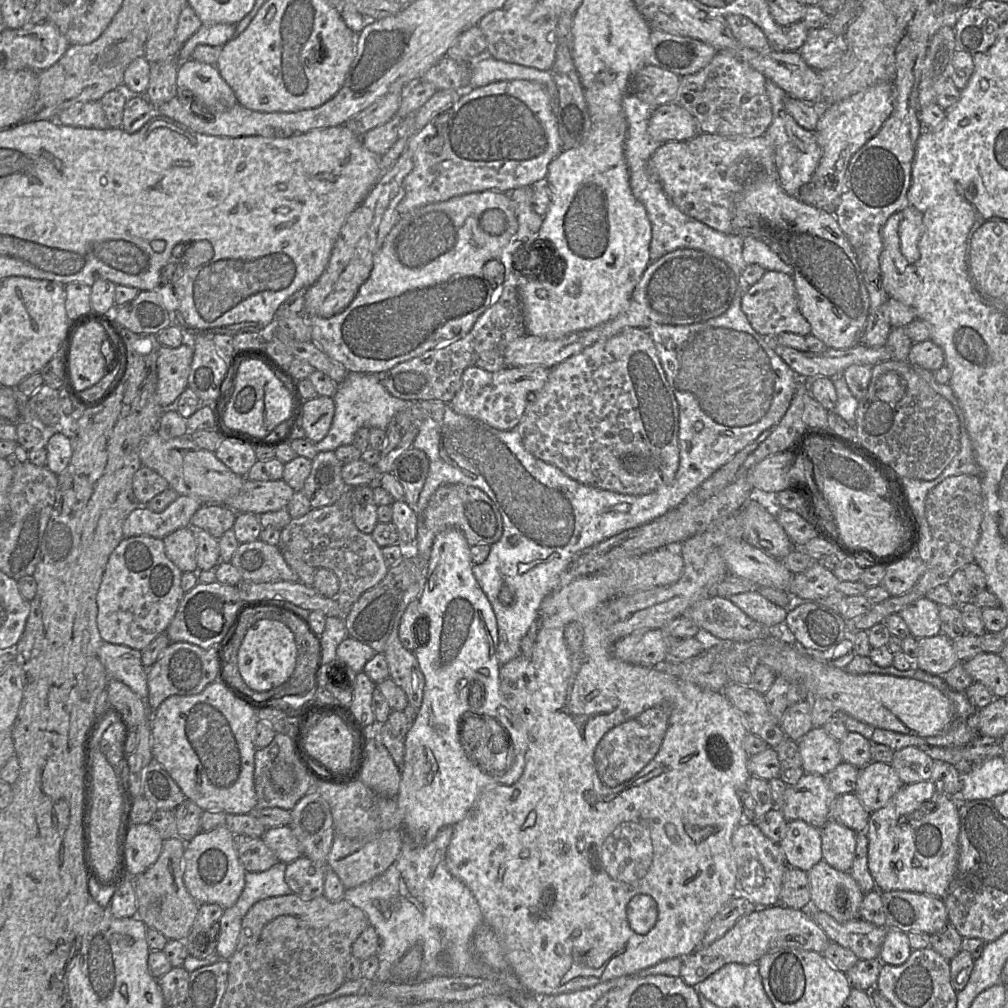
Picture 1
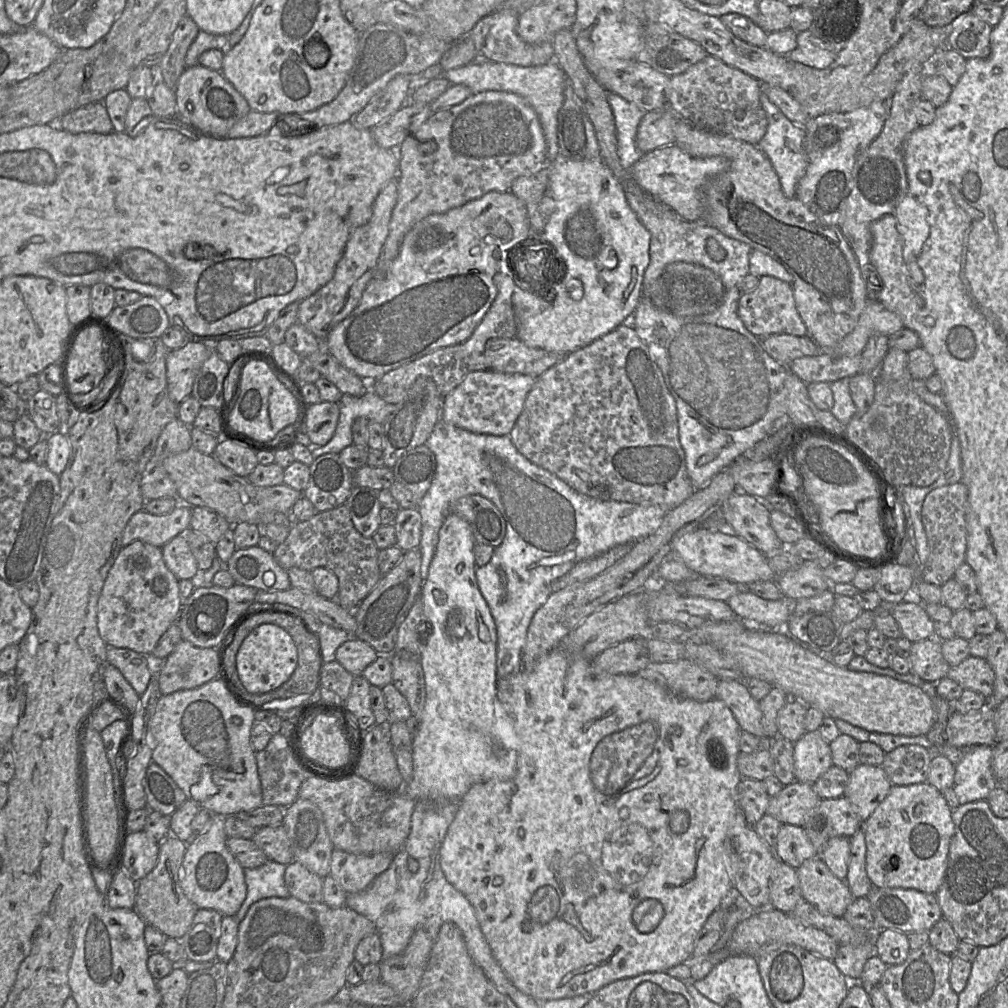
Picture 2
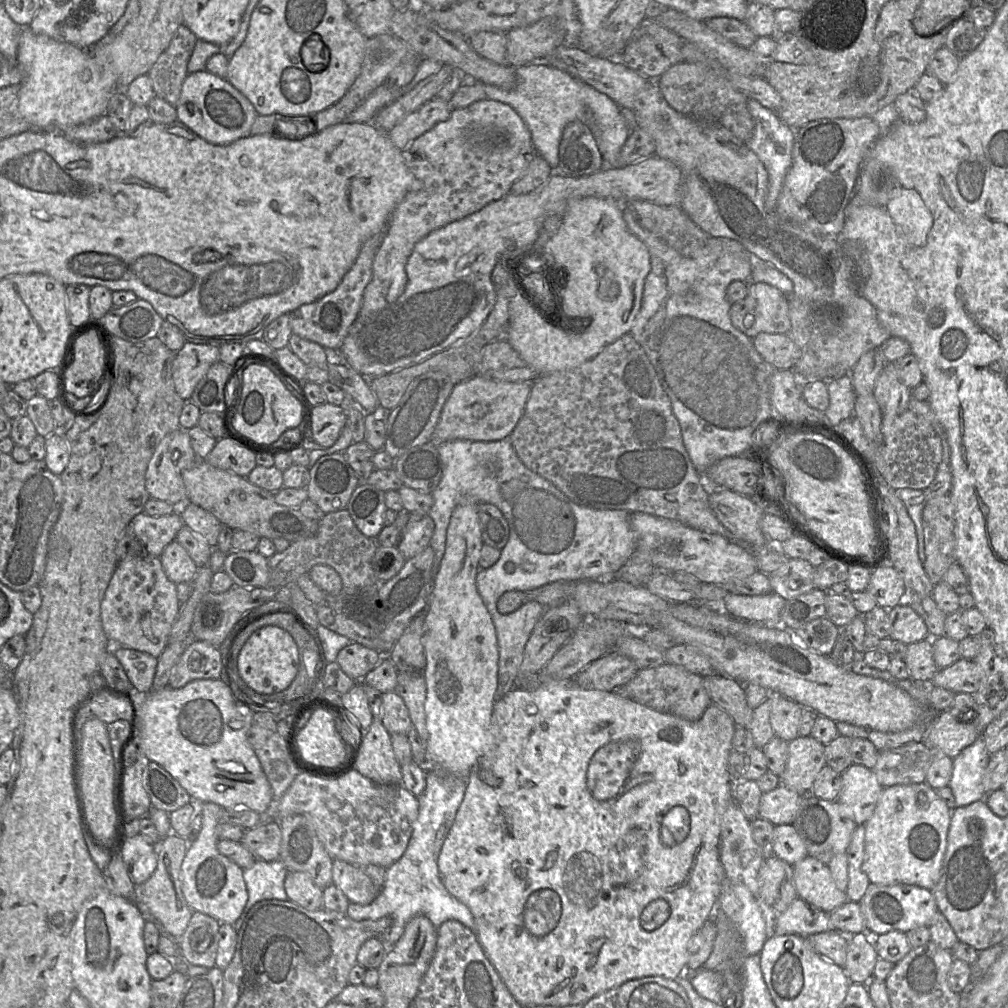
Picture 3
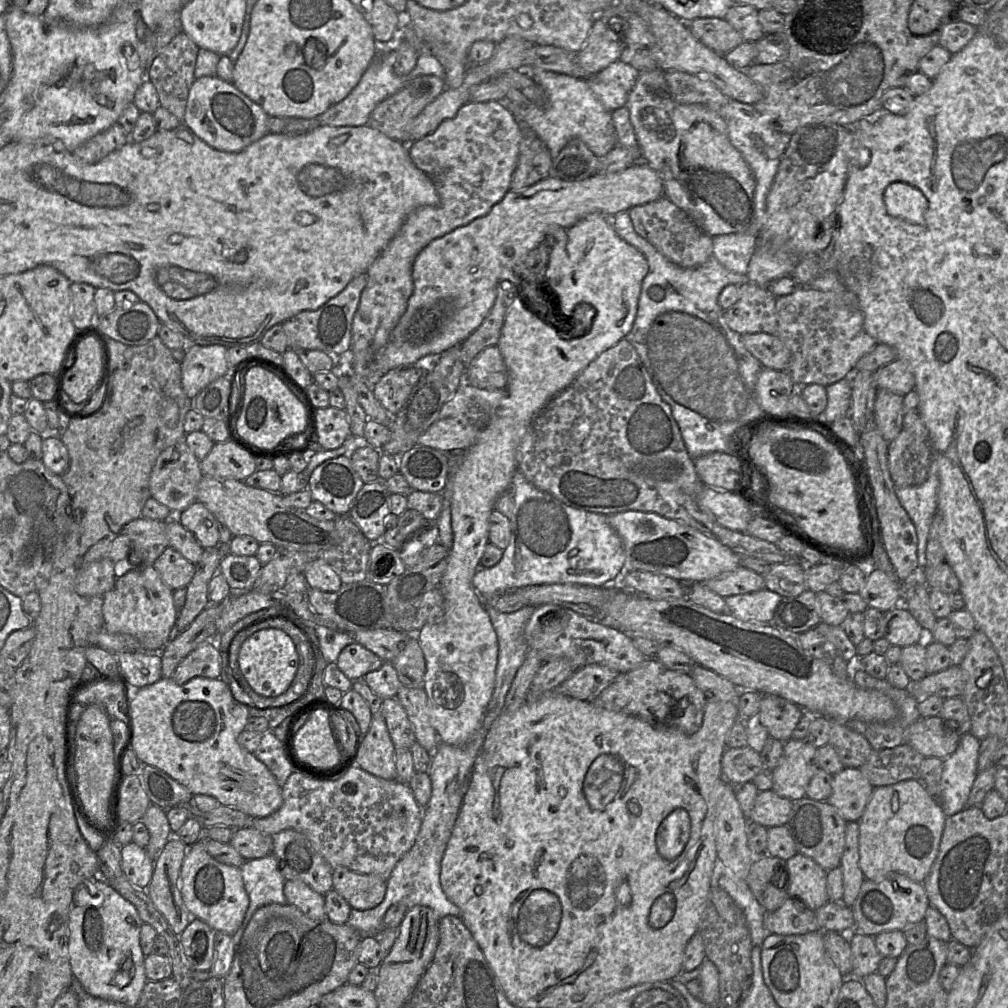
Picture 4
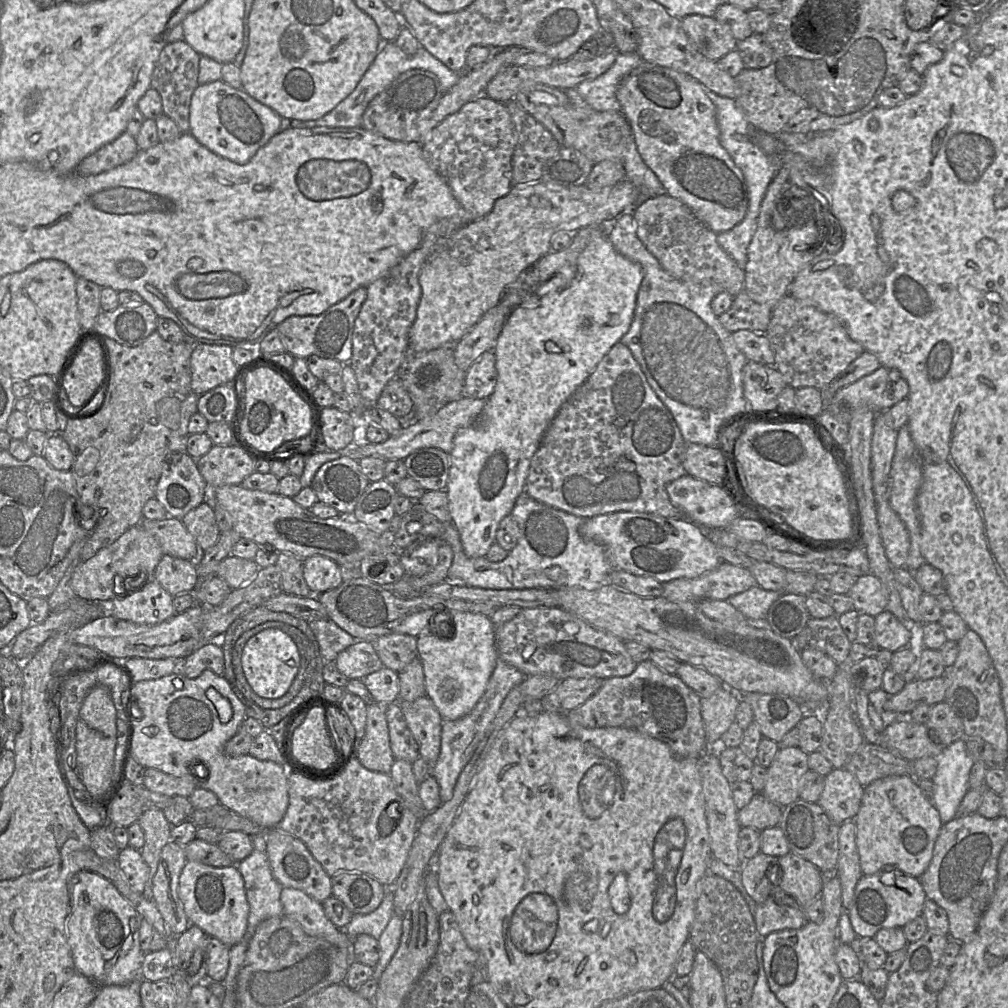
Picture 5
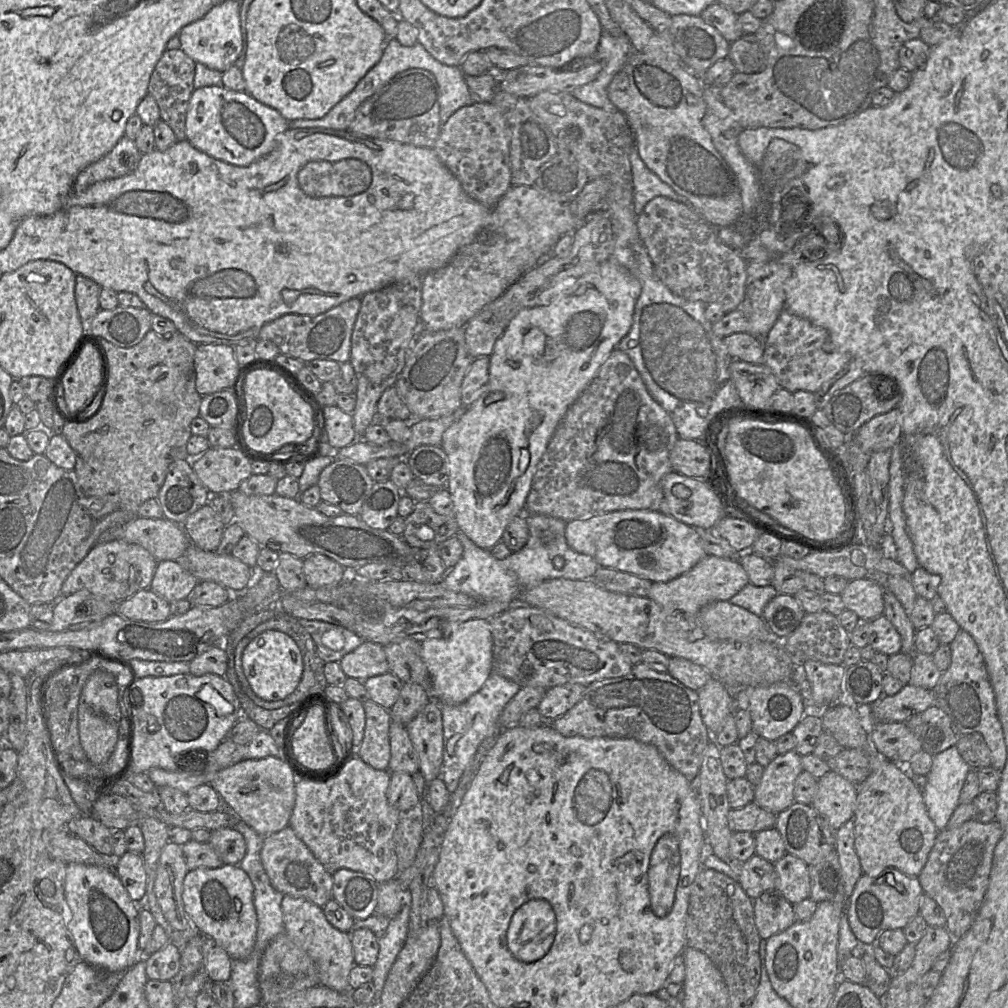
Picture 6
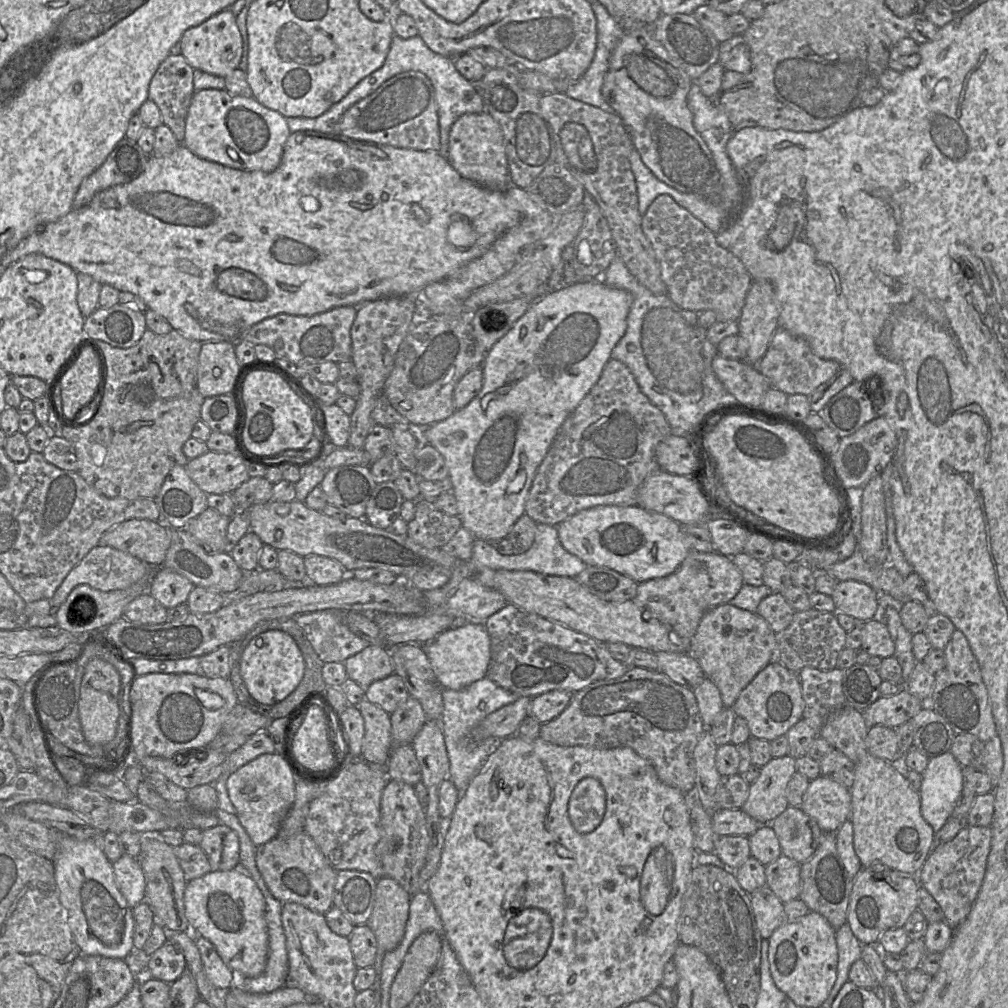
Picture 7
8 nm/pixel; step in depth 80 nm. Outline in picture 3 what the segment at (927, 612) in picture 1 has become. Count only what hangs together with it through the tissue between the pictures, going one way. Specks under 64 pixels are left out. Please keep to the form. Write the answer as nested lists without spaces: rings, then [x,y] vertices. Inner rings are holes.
[[[907,602],[888,609],[888,615],[892,626],[891,639],[909,645],[931,638],[922,617]]]

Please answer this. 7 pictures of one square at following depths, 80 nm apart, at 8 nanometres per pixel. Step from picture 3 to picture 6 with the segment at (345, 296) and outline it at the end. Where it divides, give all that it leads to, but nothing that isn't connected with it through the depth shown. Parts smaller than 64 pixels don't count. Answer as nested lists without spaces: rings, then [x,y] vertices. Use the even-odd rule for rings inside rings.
[[[355,297],[316,316],[285,314],[266,323],[258,339],[273,342],[280,353],[304,363],[313,360],[330,360],[339,364],[349,362],[351,337],[360,307],[361,297]]]

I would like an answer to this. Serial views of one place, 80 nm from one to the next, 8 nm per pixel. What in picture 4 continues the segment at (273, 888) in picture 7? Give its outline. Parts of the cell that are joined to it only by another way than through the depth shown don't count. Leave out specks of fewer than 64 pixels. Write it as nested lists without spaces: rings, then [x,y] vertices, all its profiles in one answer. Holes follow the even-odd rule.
[[[285,829],[272,837],[273,854],[286,880],[300,880],[324,896],[333,889],[331,865],[312,847],[304,834]]]

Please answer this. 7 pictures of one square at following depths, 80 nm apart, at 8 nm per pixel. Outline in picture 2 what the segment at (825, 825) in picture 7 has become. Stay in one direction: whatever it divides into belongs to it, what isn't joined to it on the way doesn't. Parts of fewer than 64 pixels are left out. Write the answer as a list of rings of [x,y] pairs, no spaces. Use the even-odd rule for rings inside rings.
[[[859,764],[849,772],[844,795],[863,822],[888,795],[892,783],[881,766]]]

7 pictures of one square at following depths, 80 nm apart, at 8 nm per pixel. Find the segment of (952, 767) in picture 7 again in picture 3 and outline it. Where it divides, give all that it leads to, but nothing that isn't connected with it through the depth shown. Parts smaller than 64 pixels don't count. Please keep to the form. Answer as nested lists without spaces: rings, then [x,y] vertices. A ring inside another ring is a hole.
[[[978,737],[953,758],[953,769],[948,787],[952,790],[956,807],[985,800],[983,776],[990,759],[983,738]]]

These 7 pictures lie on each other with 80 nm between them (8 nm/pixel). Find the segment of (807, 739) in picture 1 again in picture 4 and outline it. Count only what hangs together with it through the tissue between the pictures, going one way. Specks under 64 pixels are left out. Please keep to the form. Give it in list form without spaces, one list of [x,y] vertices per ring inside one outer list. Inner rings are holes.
[[[789,739],[784,743],[783,753],[777,764],[772,770],[772,791],[780,797],[791,801],[806,797],[807,785],[818,770],[816,762],[816,749],[806,741]]]

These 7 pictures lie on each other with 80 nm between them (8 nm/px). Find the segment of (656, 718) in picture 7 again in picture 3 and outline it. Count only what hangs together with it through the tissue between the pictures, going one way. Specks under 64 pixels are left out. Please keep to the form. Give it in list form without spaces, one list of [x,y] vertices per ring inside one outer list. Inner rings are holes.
[[[669,663],[639,670],[627,683],[617,688],[616,691],[623,697],[653,710],[673,714],[689,721],[700,719],[706,708],[711,704],[702,676]]]

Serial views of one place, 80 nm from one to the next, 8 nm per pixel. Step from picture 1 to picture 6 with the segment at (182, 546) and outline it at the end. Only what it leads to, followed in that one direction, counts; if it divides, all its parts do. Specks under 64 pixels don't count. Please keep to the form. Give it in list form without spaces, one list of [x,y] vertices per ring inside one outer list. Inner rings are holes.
[[[165,560],[158,562],[150,588],[171,603],[190,598],[198,583],[198,579],[177,560]]]

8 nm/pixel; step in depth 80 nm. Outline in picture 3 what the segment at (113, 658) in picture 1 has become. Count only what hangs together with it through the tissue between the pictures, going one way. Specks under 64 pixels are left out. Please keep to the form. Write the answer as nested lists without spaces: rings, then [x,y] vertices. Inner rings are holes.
[[[113,646],[112,652],[122,665],[129,681],[134,687],[134,694],[147,694],[151,691],[158,658],[142,651]]]

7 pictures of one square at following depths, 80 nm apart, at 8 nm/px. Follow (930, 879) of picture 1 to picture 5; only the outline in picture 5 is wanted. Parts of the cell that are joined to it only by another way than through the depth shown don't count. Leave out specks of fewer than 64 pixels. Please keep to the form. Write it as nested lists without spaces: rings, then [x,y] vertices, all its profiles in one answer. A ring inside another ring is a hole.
[[[901,775],[877,779],[864,787],[856,825],[856,846],[863,875],[882,873],[884,869],[899,870],[920,878],[927,869],[933,854],[935,841],[942,827],[937,809],[916,783],[916,777]]]

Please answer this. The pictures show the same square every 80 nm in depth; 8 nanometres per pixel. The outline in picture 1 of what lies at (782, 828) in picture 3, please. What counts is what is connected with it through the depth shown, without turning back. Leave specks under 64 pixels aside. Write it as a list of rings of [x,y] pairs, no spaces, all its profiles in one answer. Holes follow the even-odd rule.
[[[803,820],[788,822],[785,837],[779,843],[788,866],[810,870],[823,859],[821,830]]]

